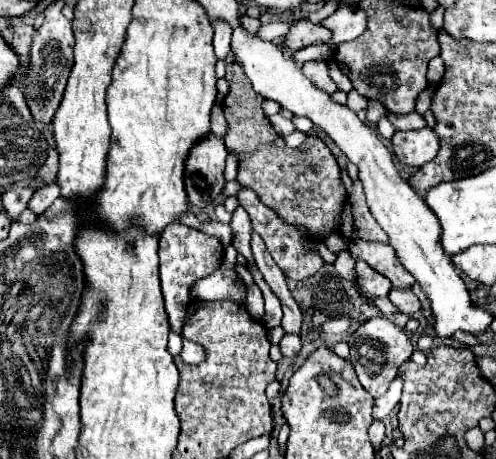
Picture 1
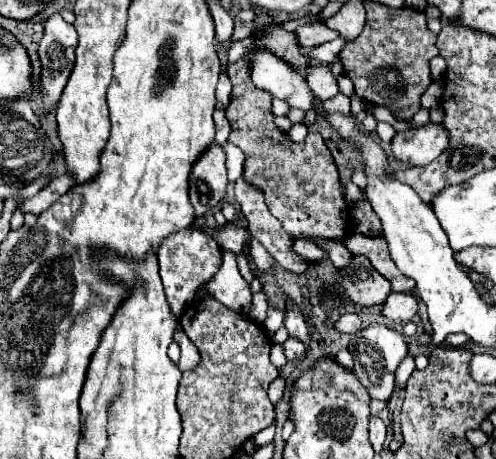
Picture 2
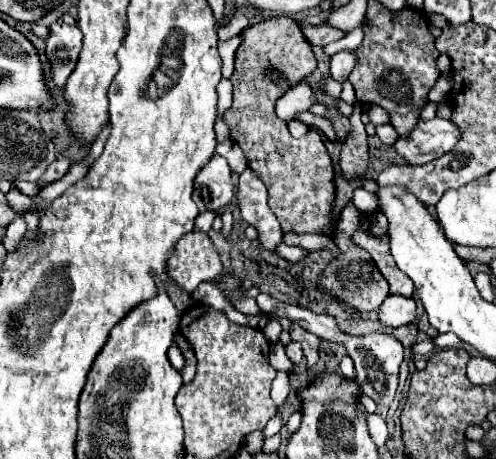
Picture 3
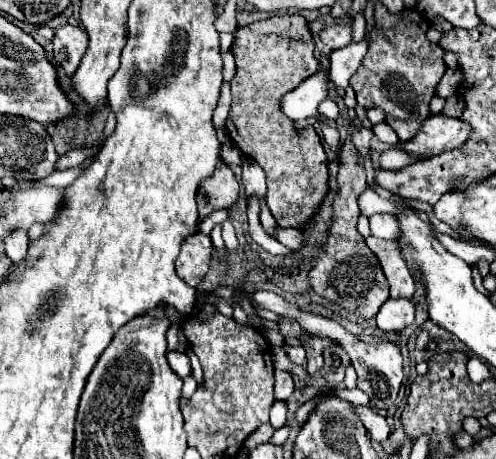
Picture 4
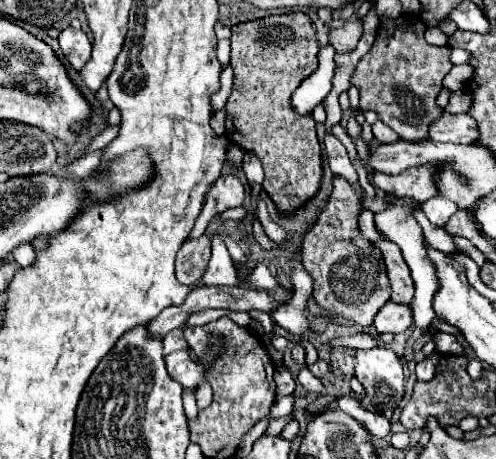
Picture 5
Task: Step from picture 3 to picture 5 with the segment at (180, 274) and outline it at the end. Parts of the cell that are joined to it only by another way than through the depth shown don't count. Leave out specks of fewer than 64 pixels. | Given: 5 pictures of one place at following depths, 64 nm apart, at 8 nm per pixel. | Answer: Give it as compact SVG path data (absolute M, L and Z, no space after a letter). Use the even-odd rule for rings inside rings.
M206 236L186 240L176 258L176 278L194 284L206 270L210 260L210 240Z

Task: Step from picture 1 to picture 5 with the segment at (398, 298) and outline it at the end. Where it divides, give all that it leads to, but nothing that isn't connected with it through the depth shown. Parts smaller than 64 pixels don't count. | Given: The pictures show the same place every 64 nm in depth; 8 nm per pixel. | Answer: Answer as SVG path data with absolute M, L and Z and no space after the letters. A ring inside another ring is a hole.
M384 304L384 308L376 314L374 318L374 328L376 334L400 334L412 326L412 310L410 306L400 306L400 304Z

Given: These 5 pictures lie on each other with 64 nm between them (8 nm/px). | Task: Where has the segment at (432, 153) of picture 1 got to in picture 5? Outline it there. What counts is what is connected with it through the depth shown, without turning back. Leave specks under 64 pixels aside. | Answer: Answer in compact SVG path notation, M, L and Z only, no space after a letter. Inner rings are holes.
M444 114L430 128L430 140L434 142L454 142L454 144L474 144L480 138L476 120L470 114Z

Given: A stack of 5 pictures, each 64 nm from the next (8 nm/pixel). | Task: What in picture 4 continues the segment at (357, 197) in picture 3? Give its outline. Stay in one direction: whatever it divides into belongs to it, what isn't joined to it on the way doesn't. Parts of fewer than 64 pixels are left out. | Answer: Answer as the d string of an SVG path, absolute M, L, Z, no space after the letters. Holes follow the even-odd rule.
M367 188L358 198L361 214L368 218L377 213L397 213L407 207L381 198L373 189Z

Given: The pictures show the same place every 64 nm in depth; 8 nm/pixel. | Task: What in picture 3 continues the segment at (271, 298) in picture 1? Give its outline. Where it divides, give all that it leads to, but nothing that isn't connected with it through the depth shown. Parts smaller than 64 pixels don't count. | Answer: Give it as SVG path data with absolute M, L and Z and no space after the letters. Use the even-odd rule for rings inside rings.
M270 318L268 326L266 326L262 332L264 332L264 336L266 336L266 340L268 340L268 342L278 342L278 340L280 340L282 326L280 326L280 322L278 322L276 318Z

